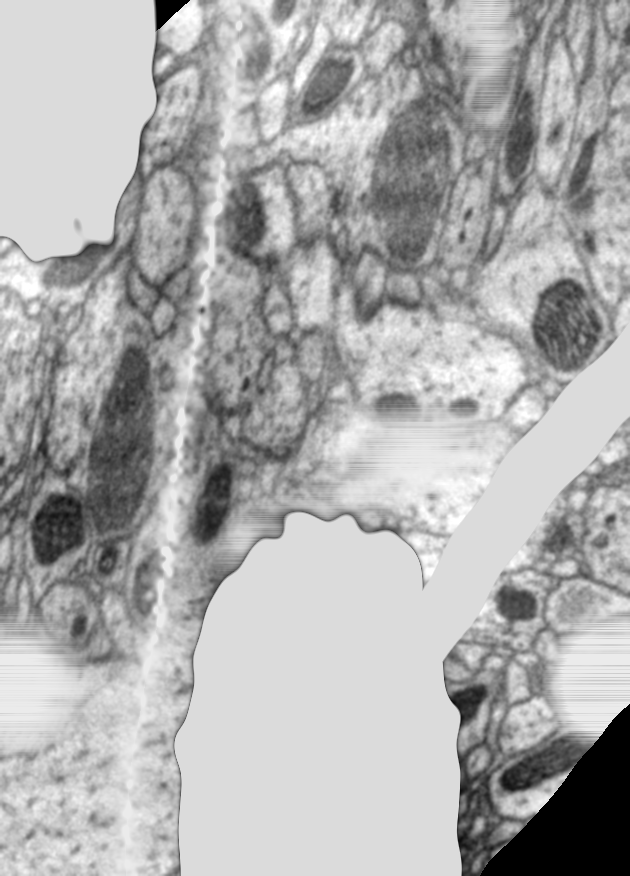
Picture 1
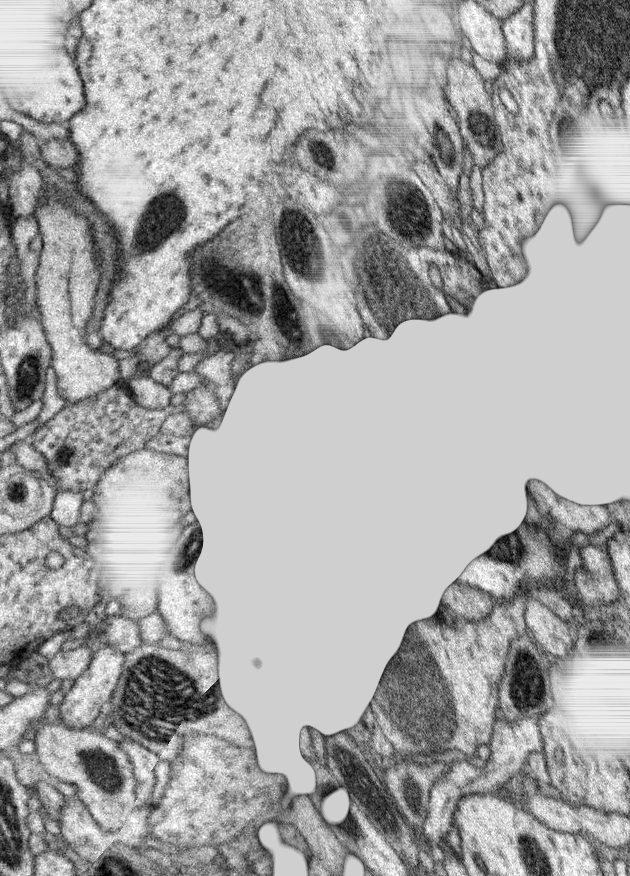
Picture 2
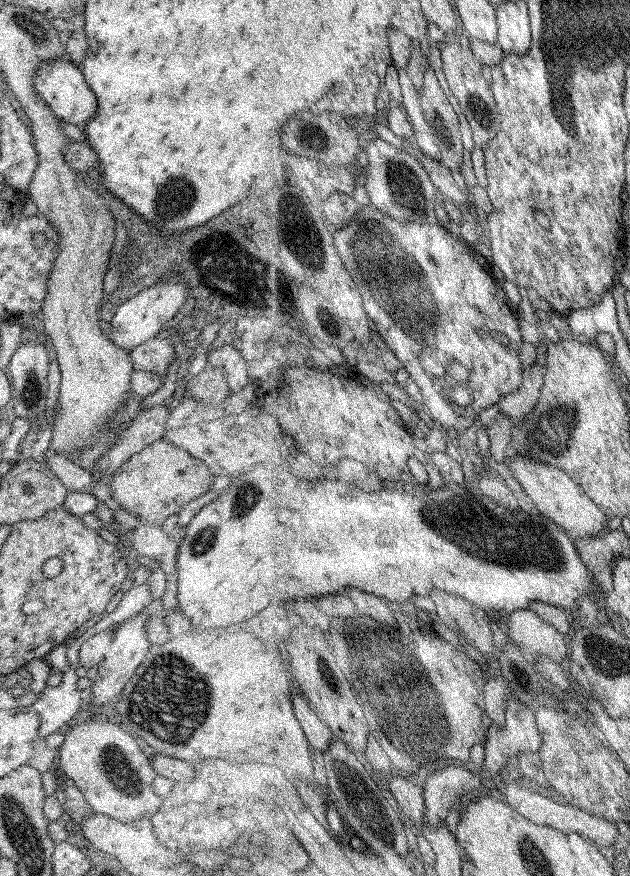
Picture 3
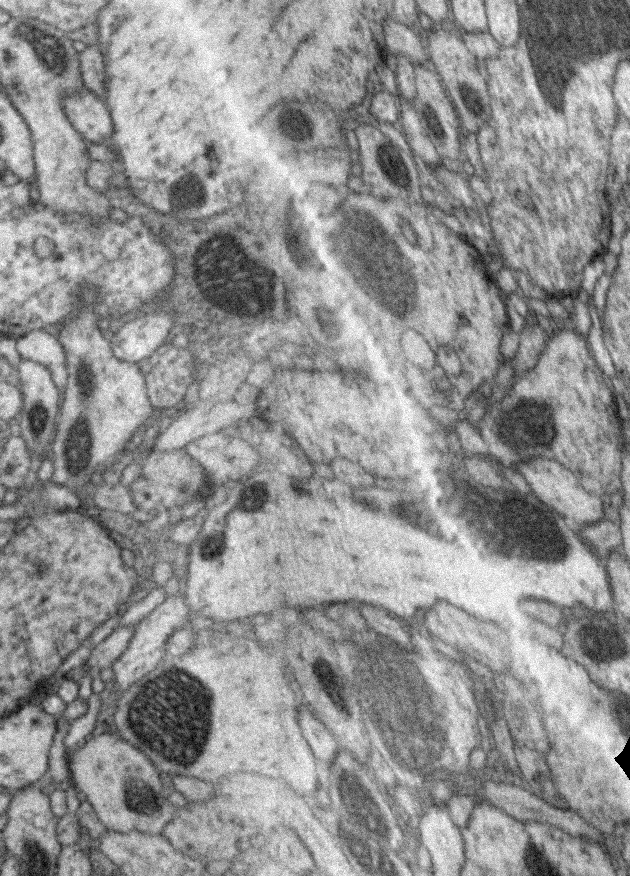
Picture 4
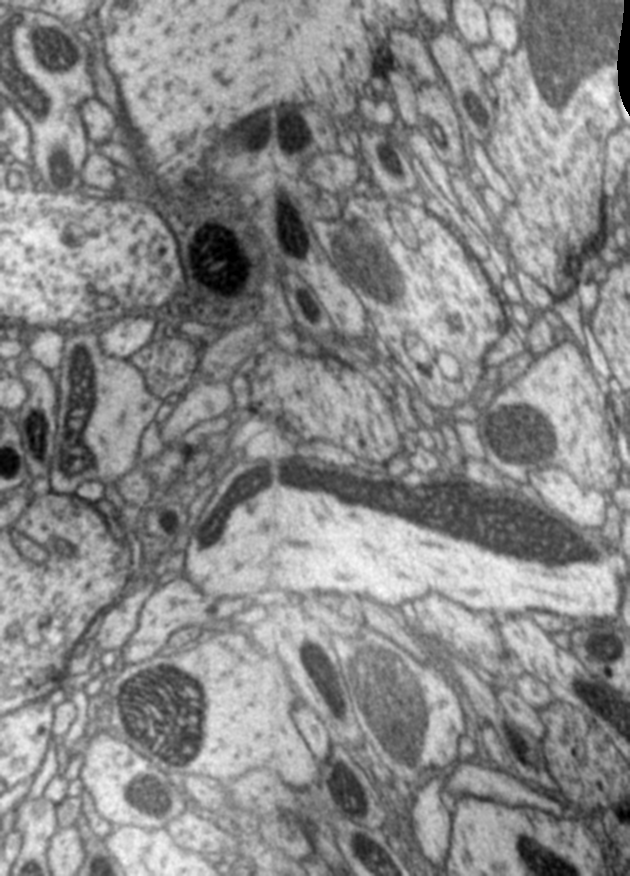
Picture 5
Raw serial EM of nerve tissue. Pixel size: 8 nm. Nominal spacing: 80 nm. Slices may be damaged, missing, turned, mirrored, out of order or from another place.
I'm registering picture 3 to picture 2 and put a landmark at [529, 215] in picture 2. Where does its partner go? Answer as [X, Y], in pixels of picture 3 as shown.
[533, 199]

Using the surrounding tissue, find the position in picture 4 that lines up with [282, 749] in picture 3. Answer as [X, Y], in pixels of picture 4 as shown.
[288, 758]

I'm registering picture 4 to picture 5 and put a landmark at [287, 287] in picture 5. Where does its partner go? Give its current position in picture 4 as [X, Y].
[293, 296]

